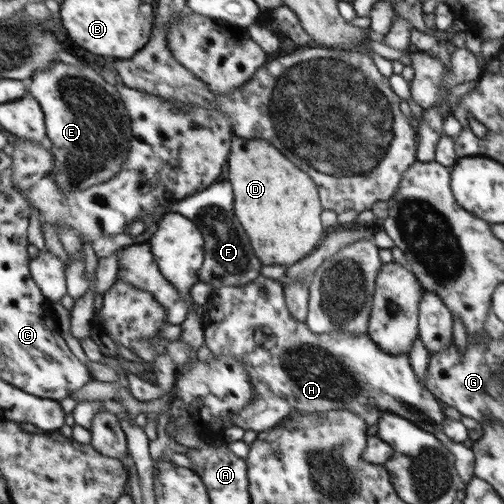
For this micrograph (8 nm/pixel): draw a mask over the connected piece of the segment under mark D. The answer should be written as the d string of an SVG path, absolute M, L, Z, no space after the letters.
M232 136L234 156L230 156L228 178L234 186L234 208L238 208L238 220L246 224L246 232L250 232L254 252L258 252L262 264L290 267L310 254L324 238L318 188L308 174L296 168L273 144L266 140Z

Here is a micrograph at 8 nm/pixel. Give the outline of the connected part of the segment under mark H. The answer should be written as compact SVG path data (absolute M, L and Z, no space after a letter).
M257 276L252 283L242 287L220 287L215 289L206 304L211 322L205 328L205 343L214 355L236 356L250 372L253 388L257 394L248 407L232 416L232 423L246 430L268 431L283 422L294 411L326 412L326 410L352 410L360 416L373 410L393 412L413 421L426 432L442 430L444 413L438 399L431 395L425 385L419 383L414 374L408 354L386 353L374 344L366 333L362 336L350 332L314 333L305 321L297 321L288 310L284 284L266 276Z

